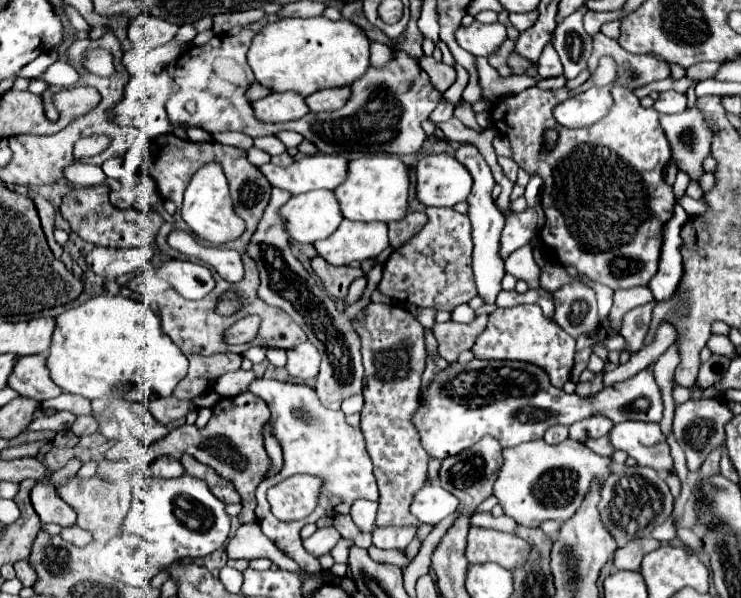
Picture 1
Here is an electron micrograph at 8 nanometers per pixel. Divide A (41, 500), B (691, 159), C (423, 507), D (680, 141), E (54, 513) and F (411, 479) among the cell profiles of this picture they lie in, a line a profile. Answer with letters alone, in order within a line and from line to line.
A E
B D
C
F

